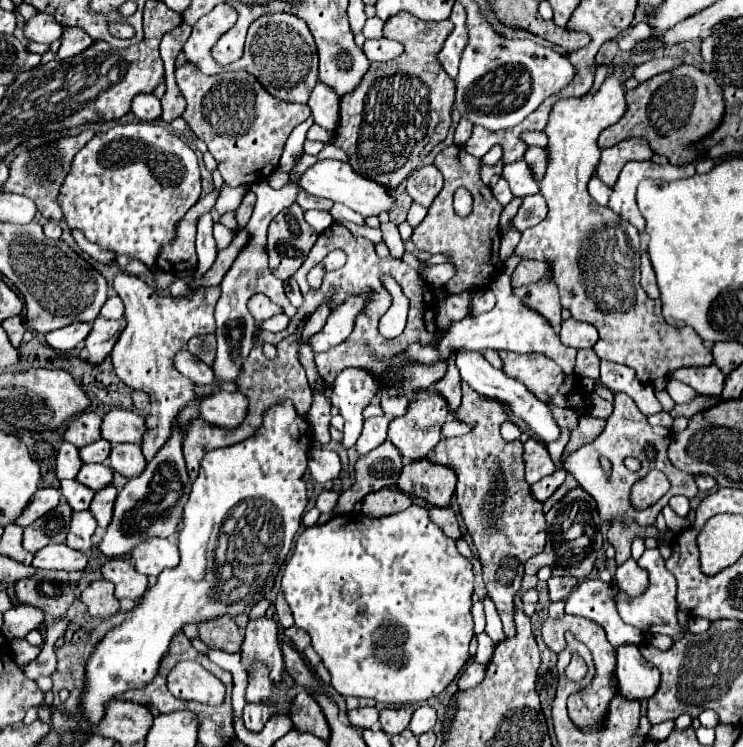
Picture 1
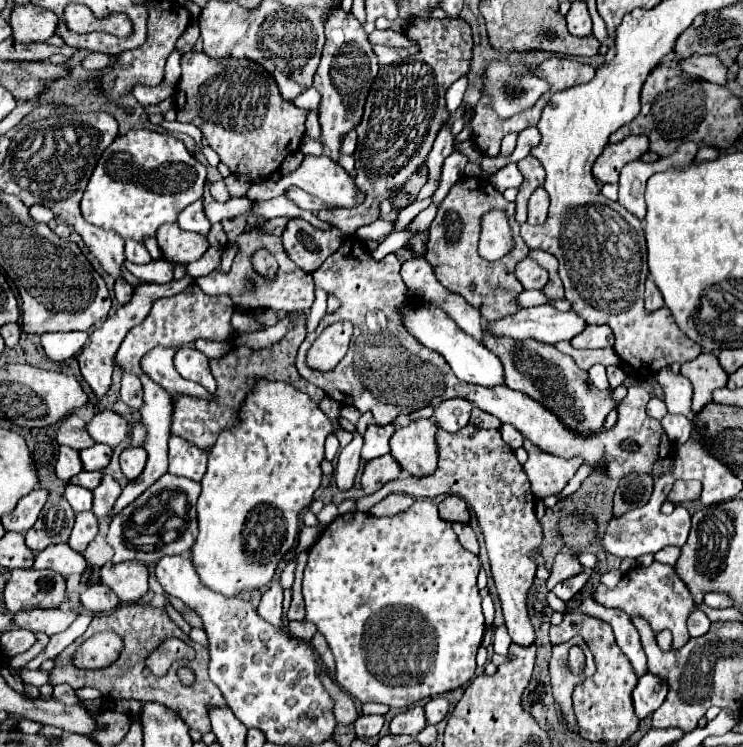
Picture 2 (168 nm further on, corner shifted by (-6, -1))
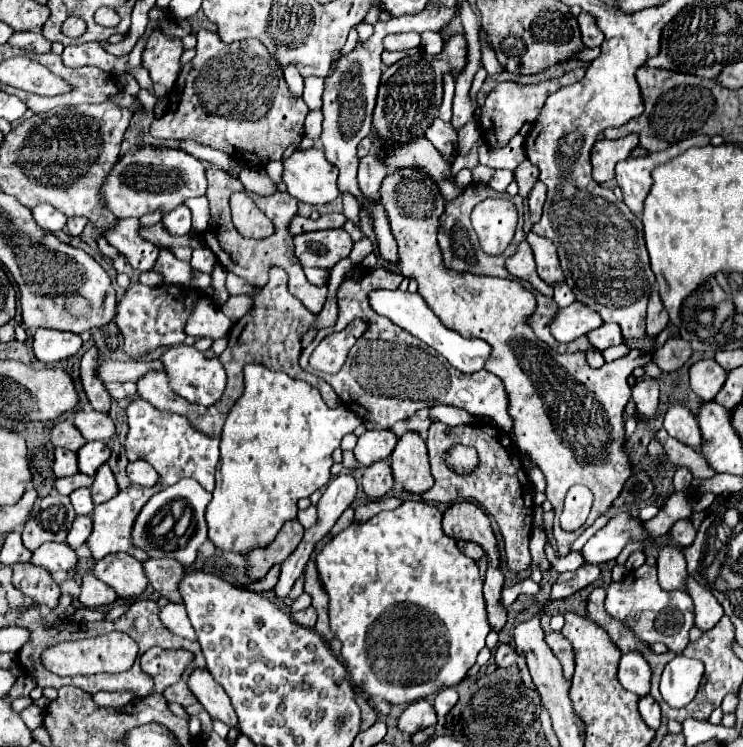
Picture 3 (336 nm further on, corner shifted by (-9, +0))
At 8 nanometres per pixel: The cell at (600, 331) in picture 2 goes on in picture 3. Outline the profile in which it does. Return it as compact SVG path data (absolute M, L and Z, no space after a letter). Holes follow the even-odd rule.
M604 323L602 327L590 331L588 339L600 351L604 351L604 349L608 349L612 345L620 345L624 341L624 337L620 333L620 327L616 323Z

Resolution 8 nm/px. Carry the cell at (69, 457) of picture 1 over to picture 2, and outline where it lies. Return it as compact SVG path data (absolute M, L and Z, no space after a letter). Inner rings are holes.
M61 446L61 448L59 448L57 466L55 466L57 476L59 476L63 482L69 482L69 480L71 480L75 474L79 474L81 470L83 470L83 464L81 464L79 452L77 452L75 448Z

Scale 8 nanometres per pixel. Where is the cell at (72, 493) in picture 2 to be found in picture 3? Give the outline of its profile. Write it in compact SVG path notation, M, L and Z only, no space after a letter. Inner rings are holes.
M76 489L74 493L70 493L70 501L72 501L76 515L90 515L94 509L94 503L92 503L88 489Z

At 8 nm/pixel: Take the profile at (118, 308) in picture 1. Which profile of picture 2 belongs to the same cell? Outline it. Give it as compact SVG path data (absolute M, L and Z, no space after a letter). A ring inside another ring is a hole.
M117 280L115 282L115 298L117 298L117 302L121 306L125 306L125 304L129 304L131 296L133 296L133 286L129 282L125 282L125 280Z

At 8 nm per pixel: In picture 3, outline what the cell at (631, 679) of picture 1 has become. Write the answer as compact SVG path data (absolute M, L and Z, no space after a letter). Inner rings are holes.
M642 697L640 703L638 703L638 709L640 709L640 715L644 719L644 723L650 727L650 729L658 729L660 727L660 705L650 697Z

